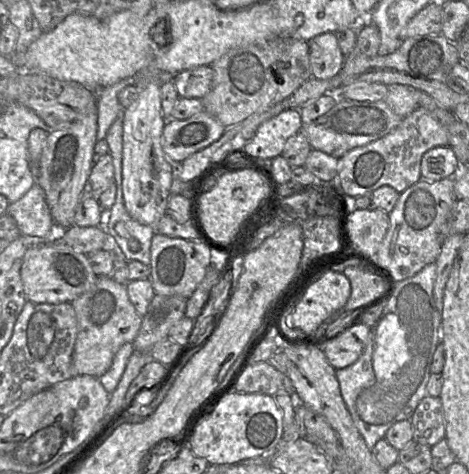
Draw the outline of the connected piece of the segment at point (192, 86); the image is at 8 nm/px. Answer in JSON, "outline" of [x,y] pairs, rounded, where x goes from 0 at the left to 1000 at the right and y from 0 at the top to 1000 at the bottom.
{"outline":[[[429,137],[392,148],[369,162],[369,173],[382,207],[431,209],[452,186],[454,146],[448,137]]]}

